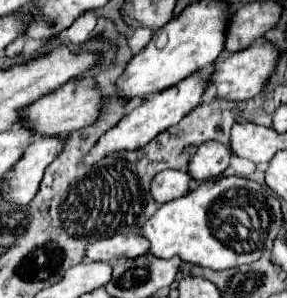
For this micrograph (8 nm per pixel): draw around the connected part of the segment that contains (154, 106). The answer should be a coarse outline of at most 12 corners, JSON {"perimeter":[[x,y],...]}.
{"perimeter":[[210,73],[156,93],[100,137],[84,163],[140,149],[202,103]]}

